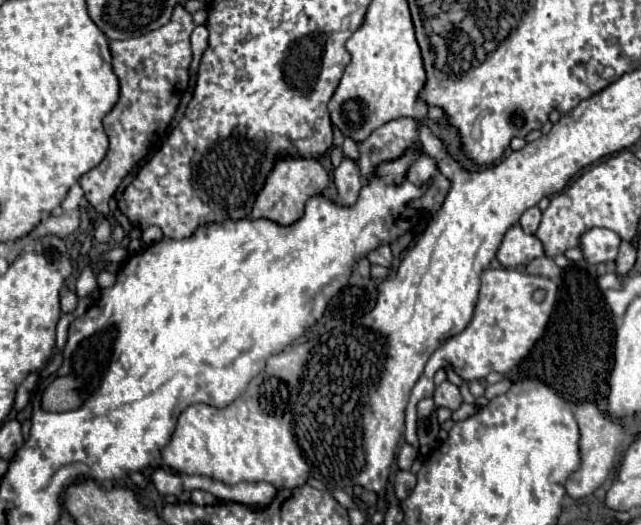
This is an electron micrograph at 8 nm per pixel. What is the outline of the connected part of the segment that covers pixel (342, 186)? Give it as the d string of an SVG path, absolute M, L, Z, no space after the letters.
M348 157L342 159L340 167L334 171L334 183L336 183L336 189L338 189L340 203L344 207L352 207L358 199L360 189L362 189L360 171L358 171L358 167L352 159L348 159Z

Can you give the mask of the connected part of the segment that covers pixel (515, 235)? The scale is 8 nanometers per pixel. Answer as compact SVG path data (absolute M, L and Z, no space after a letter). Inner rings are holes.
M520 225L506 231L496 253L502 267L526 267L536 257L544 257L544 245L536 235L526 235Z

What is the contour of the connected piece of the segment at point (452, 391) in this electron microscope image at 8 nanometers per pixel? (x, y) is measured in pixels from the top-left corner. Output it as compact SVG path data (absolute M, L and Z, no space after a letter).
M444 381L442 385L438 385L438 387L436 387L434 403L436 403L438 407L448 407L448 409L456 411L456 409L462 405L460 389L458 389L456 385L452 385L450 381Z

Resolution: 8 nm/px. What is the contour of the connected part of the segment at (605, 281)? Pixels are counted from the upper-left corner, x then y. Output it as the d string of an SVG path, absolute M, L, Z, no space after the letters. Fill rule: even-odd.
M604 273L604 275L600 275L598 277L598 285L600 285L600 289L612 289L612 287L620 287L620 279L618 279L618 275L616 273Z

